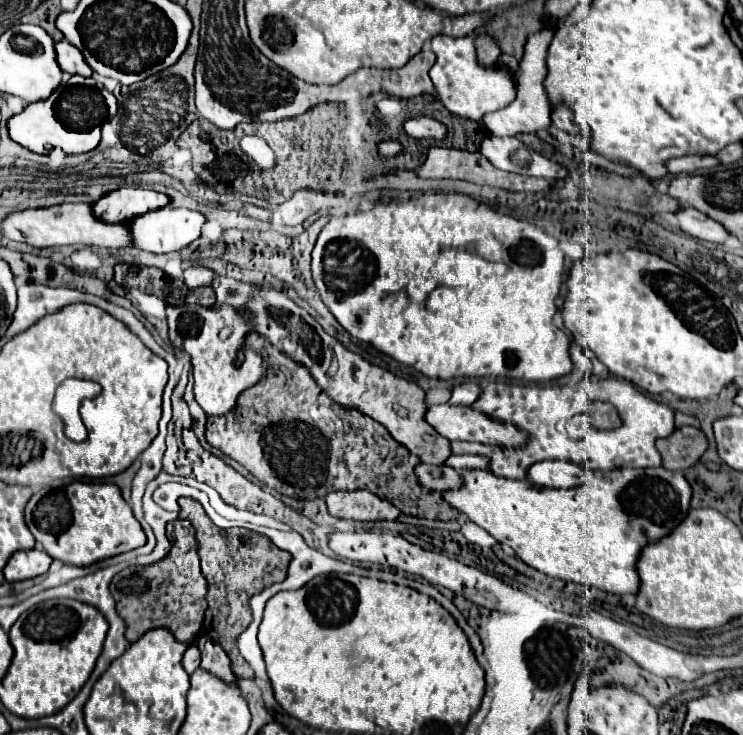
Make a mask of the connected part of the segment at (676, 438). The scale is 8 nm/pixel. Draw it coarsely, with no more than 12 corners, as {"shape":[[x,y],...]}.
{"shape":[[681,427],[657,439],[663,467],[685,471],[707,449],[701,429]]}

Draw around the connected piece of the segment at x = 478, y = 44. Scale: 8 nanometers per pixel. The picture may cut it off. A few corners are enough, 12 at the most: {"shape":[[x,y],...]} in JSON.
{"shape":[[477,37],[477,61],[483,67],[497,63],[499,45],[491,37]]}

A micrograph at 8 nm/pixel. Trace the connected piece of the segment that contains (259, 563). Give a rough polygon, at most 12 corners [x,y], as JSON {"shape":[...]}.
{"shape":[[179,499],[209,581],[205,633],[239,677],[253,677],[237,635],[249,599],[287,575],[291,555],[267,537],[213,525]]}

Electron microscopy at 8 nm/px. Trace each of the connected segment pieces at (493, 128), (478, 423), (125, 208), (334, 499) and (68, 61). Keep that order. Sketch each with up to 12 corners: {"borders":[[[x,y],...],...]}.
{"borders":[[[555,31],[529,35],[515,73],[517,97],[487,113],[493,135],[513,137],[551,127],[543,87]],[[430,406],[425,419],[449,441],[521,447],[527,435],[471,406]],[[121,187],[101,197],[93,213],[127,223],[169,205],[165,193]],[[369,491],[329,493],[333,517],[397,519],[399,509]],[[69,41],[55,43],[65,73],[93,75],[89,63]]]}

